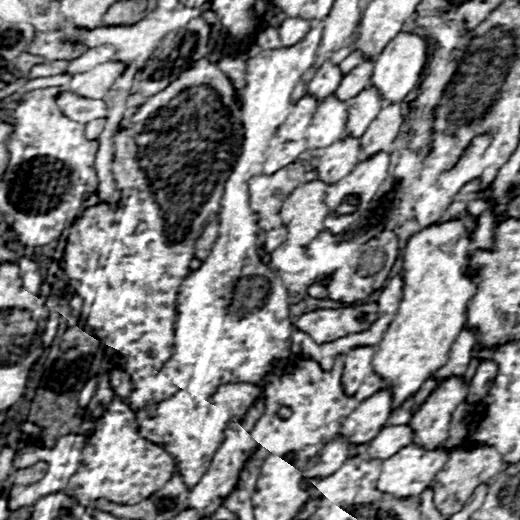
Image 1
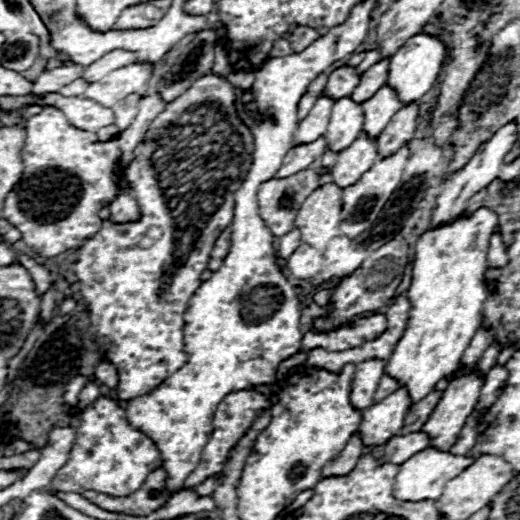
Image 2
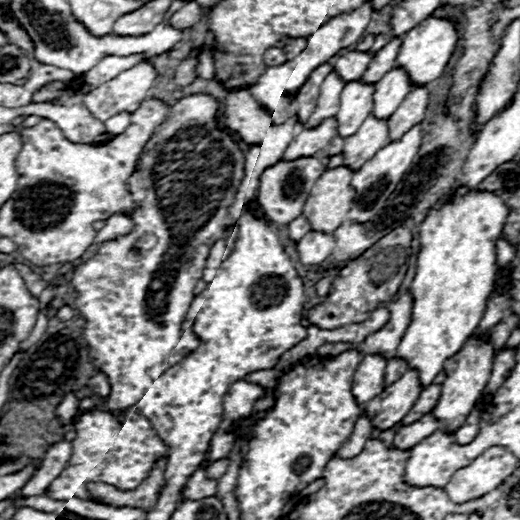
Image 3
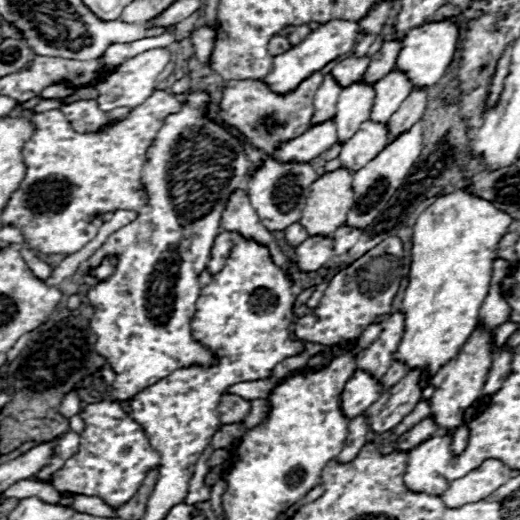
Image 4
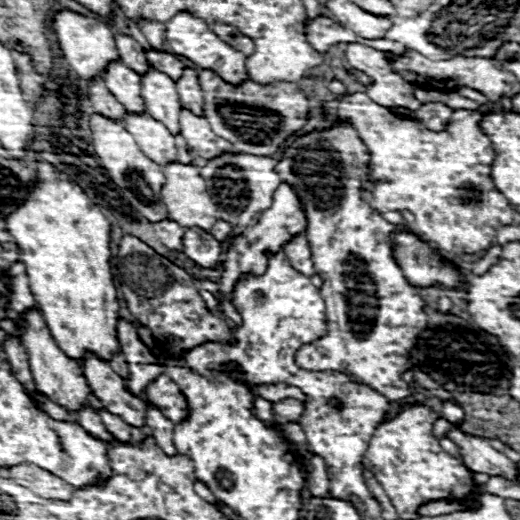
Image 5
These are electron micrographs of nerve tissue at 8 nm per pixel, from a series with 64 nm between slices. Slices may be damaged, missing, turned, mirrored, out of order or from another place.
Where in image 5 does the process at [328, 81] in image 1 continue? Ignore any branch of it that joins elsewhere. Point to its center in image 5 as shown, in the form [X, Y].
[165, 62]

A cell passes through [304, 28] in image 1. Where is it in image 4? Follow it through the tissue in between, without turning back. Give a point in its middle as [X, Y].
[297, 35]

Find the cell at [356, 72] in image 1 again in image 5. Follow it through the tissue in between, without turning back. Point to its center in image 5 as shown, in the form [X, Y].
[130, 54]

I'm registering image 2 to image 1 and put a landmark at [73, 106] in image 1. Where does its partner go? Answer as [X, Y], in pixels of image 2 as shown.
[85, 114]

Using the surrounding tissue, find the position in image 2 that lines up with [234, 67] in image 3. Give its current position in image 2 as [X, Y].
[240, 57]

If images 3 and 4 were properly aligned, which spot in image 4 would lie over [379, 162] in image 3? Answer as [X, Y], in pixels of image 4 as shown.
[373, 172]

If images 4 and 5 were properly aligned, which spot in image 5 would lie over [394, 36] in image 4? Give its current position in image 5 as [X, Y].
[125, 36]

